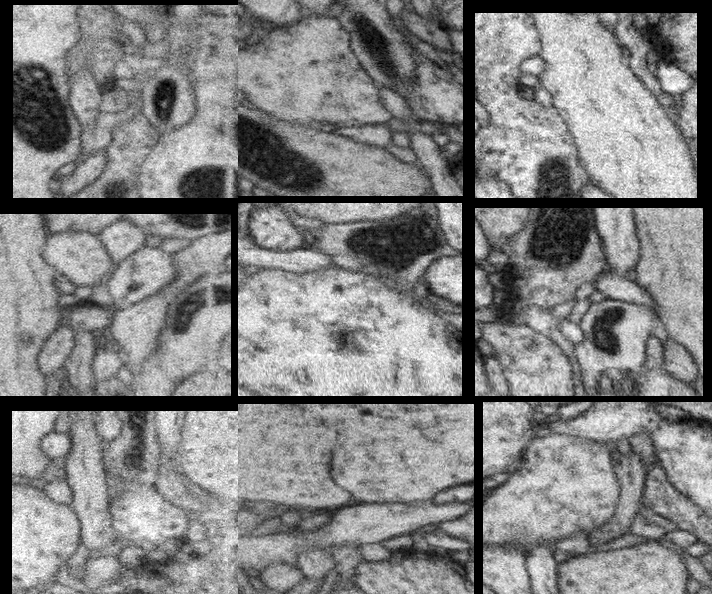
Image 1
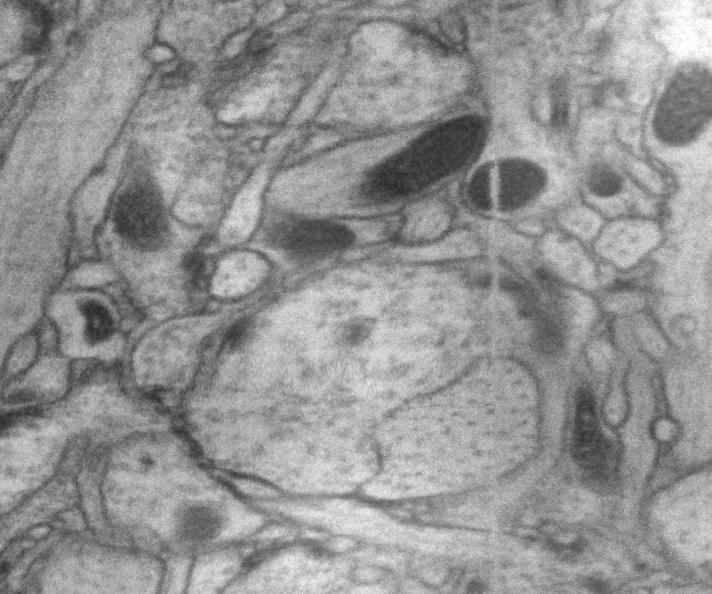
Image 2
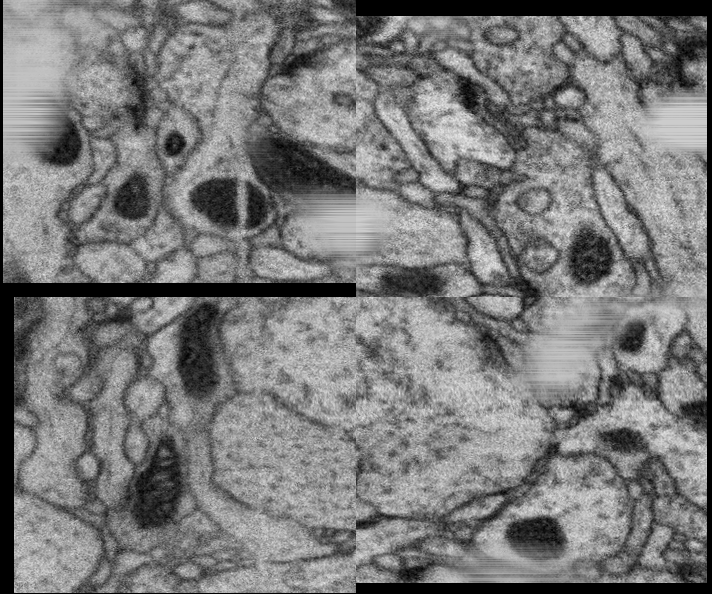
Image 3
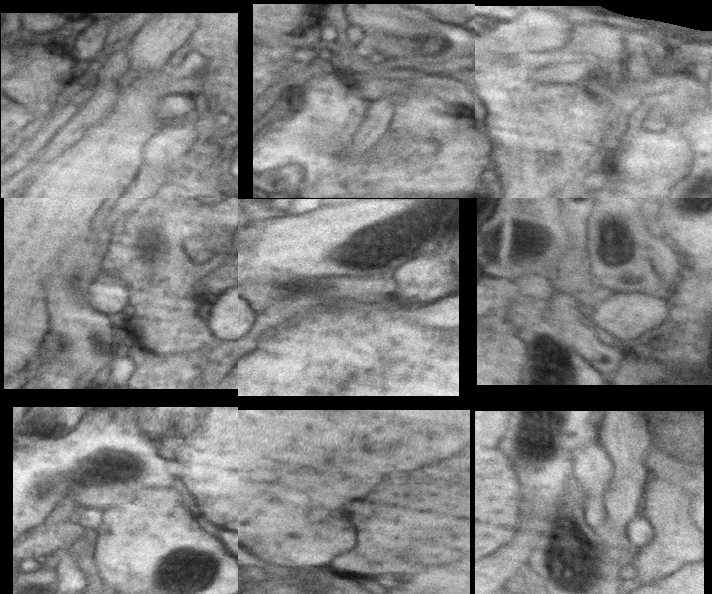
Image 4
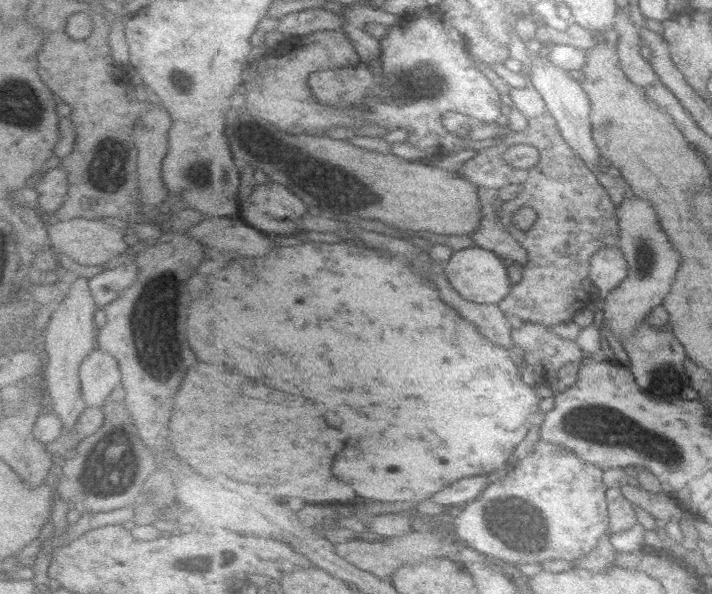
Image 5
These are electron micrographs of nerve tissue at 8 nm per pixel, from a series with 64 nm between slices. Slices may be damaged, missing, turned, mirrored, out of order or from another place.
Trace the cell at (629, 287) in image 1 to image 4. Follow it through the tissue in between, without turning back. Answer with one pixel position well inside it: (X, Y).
(106, 295)

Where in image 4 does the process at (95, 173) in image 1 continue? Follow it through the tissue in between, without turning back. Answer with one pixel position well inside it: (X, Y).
(666, 265)

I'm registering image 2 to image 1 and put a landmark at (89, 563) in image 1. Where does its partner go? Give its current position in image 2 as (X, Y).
(633, 548)

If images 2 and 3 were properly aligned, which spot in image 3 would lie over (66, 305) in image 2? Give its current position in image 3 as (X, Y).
(664, 320)

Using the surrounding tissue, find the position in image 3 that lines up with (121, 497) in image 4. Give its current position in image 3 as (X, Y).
(608, 469)

